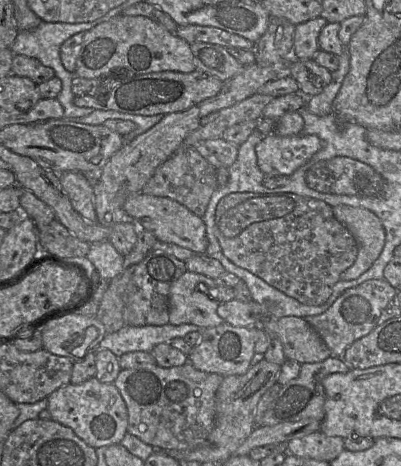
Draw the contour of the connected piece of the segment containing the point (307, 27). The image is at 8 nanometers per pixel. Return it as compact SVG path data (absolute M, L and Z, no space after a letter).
M319 16L295 26L292 59L309 60L314 58L319 50L319 34L327 23L324 18Z

